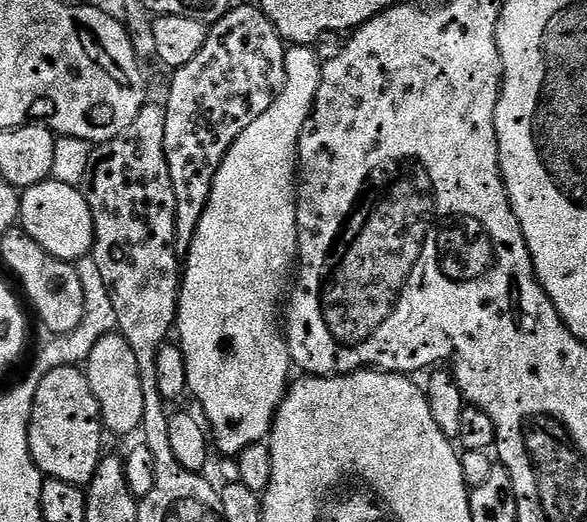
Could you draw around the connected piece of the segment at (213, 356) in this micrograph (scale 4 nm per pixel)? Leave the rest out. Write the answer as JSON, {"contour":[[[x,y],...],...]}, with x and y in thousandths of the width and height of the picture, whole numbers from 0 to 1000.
{"contour":[[[528,88],[489,90],[484,172],[392,282],[368,333],[358,385],[307,529],[300,651],[317,688],[320,751],[344,780],[342,795],[354,814],[363,856],[392,877],[404,877],[422,854],[448,849],[458,837],[474,780],[497,734],[497,692],[477,619],[477,584],[480,557],[486,552],[489,557],[508,496],[508,266],[518,234],[532,218],[549,155],[552,115],[535,96]]]}

